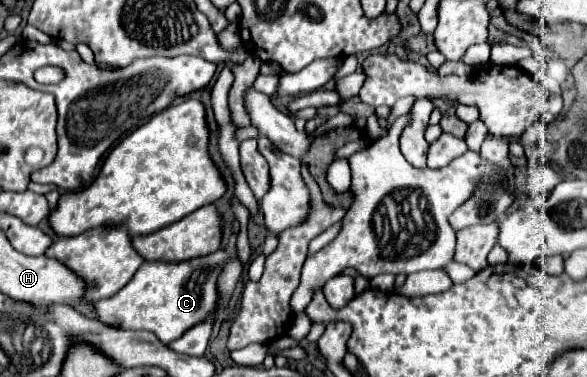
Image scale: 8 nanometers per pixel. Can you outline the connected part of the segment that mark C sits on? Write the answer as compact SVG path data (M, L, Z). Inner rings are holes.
M232 234L226 248L216 250L208 256L184 262L144 262L132 276L132 280L118 294L114 294L112 298L98 300L94 304L96 312L104 324L118 326L124 330L150 330L158 336L158 340L170 344L216 312L216 282L222 272L222 264L224 260L236 256L236 236Z

